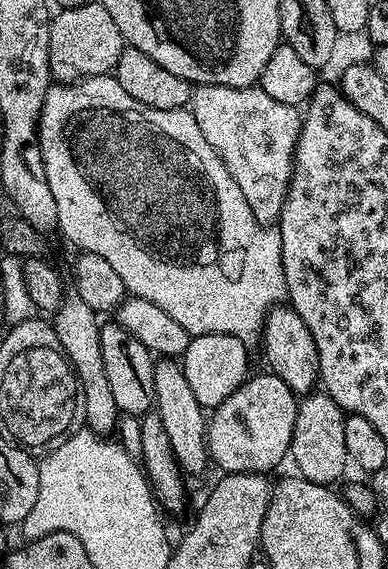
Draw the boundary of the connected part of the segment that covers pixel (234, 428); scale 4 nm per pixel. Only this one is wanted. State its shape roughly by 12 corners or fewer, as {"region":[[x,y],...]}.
{"region":[[249,377],[208,418],[211,461],[268,474],[289,457],[298,395]]}

